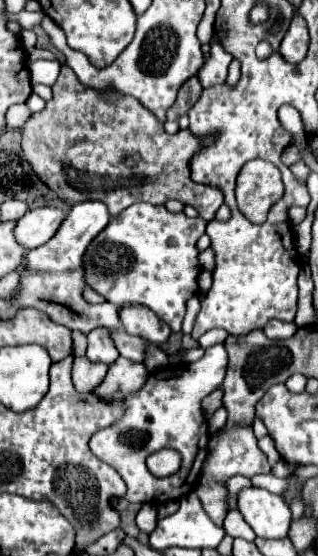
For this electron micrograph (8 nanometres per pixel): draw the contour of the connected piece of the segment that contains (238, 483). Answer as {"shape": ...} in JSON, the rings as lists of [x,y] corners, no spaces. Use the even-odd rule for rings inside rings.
{"shape":[[[234,475],[230,479],[226,479],[226,489],[228,489],[228,505],[234,507],[236,505],[236,495],[238,495],[238,489],[244,489],[244,487],[250,487],[250,479],[242,477],[242,475]]]}

